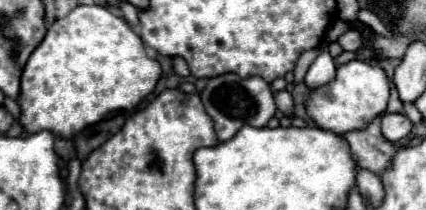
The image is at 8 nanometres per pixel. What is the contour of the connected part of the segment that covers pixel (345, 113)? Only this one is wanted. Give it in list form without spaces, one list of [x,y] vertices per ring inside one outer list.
[[[354,59],[338,67],[334,83],[318,87],[318,91],[310,91],[310,97],[306,99],[306,109],[318,127],[342,135],[348,131],[366,129],[374,117],[386,111],[388,99],[390,99],[390,81],[384,69],[374,63],[364,63]]]

